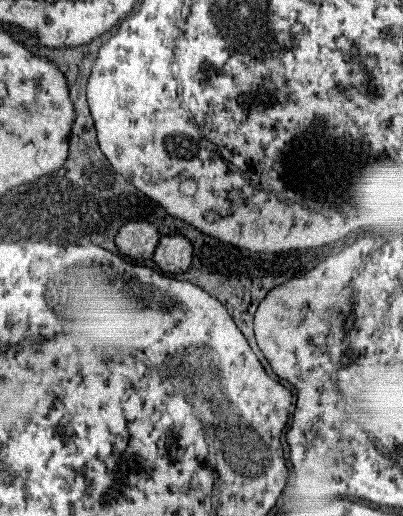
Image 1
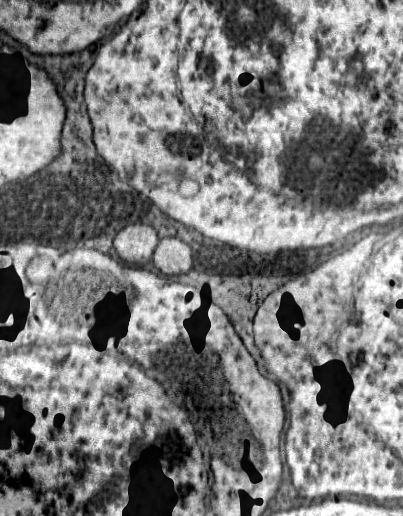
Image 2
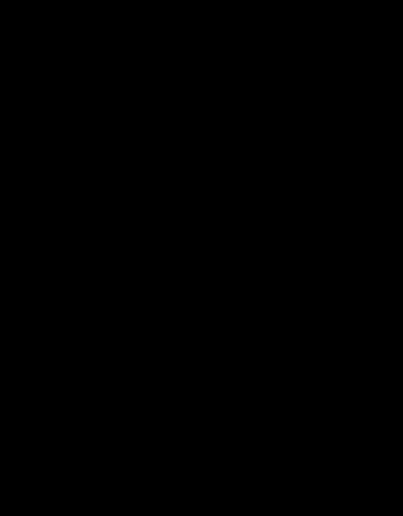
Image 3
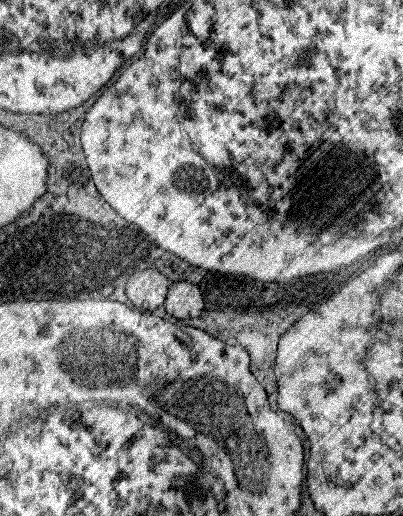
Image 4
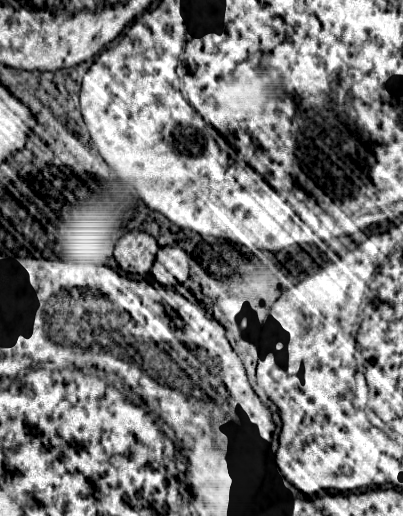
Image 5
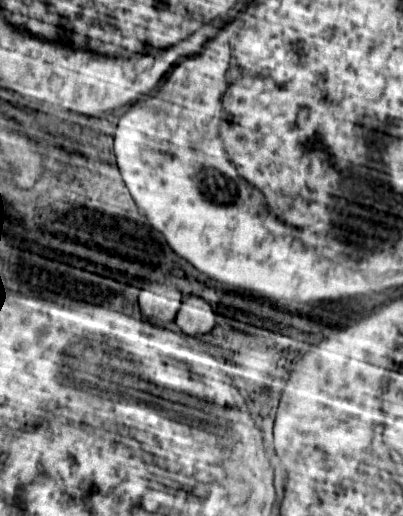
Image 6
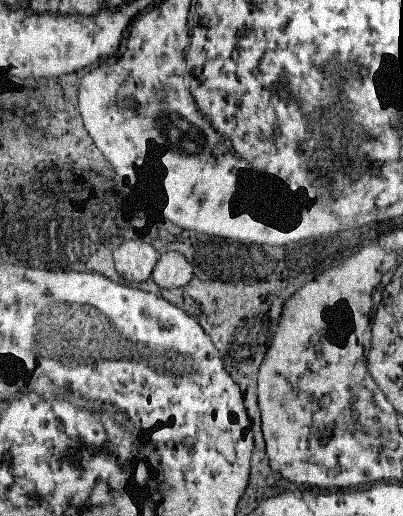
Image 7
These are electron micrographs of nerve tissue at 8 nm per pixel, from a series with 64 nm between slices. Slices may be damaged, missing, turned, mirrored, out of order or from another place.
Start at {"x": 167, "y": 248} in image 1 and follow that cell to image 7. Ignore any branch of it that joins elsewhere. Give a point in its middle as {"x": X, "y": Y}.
{"x": 173, "y": 271}

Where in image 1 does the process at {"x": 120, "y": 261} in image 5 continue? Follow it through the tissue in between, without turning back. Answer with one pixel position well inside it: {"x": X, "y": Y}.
{"x": 138, "y": 240}

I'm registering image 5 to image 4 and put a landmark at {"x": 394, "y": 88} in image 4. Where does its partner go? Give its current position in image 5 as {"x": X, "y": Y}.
{"x": 397, "y": 67}

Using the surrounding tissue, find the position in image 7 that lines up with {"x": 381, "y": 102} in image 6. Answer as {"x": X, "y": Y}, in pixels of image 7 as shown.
{"x": 343, "y": 42}

